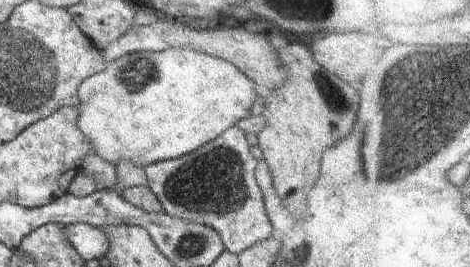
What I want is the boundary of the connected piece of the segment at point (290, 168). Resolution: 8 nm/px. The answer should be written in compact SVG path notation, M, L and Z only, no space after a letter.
M289 43L276 52L287 70L288 80L279 89L271 90L271 95L261 99L267 103L267 109L261 111L267 119L267 127L256 133L257 144L263 152L264 162L271 167L281 203L293 217L302 219L307 215L305 199L319 177L323 151L345 139L354 128L359 93L354 86L313 61L310 50L299 43Z

